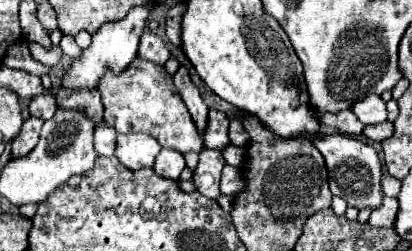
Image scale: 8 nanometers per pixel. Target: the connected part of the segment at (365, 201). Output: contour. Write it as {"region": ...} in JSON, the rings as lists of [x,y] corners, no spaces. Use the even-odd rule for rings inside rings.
{"region":[[[328,135],[328,137],[316,139],[314,145],[326,159],[332,195],[342,197],[350,207],[356,207],[358,211],[362,211],[362,209],[374,211],[382,205],[382,199],[384,199],[382,163],[372,145],[366,145],[366,143],[358,141],[356,137],[348,137],[348,135]]]}

